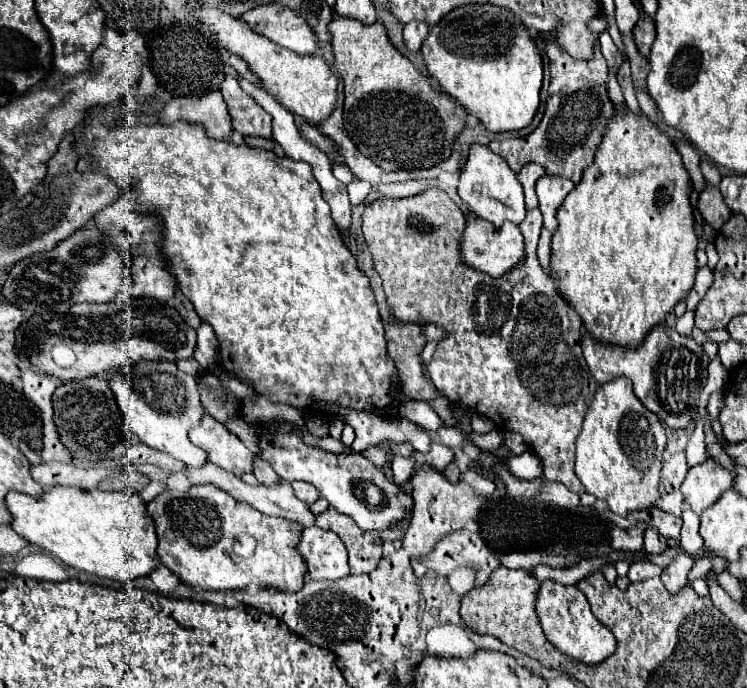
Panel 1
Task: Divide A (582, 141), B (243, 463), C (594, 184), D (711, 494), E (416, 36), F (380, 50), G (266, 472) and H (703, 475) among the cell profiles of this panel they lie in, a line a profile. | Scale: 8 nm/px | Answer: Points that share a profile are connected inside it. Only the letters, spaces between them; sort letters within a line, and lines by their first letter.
A
B
C
D H
E
F
G

